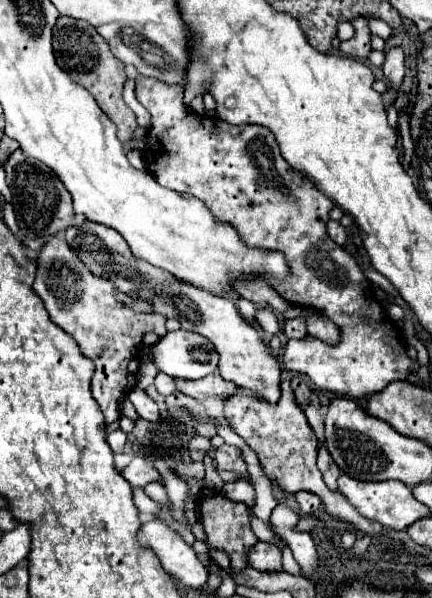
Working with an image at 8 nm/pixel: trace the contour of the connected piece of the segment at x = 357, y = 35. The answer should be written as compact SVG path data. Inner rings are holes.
M358 17L352 21L354 25L354 37L348 41L340 43L340 51L348 57L354 59L366 59L370 53L370 29L368 29L368 21L364 17Z

